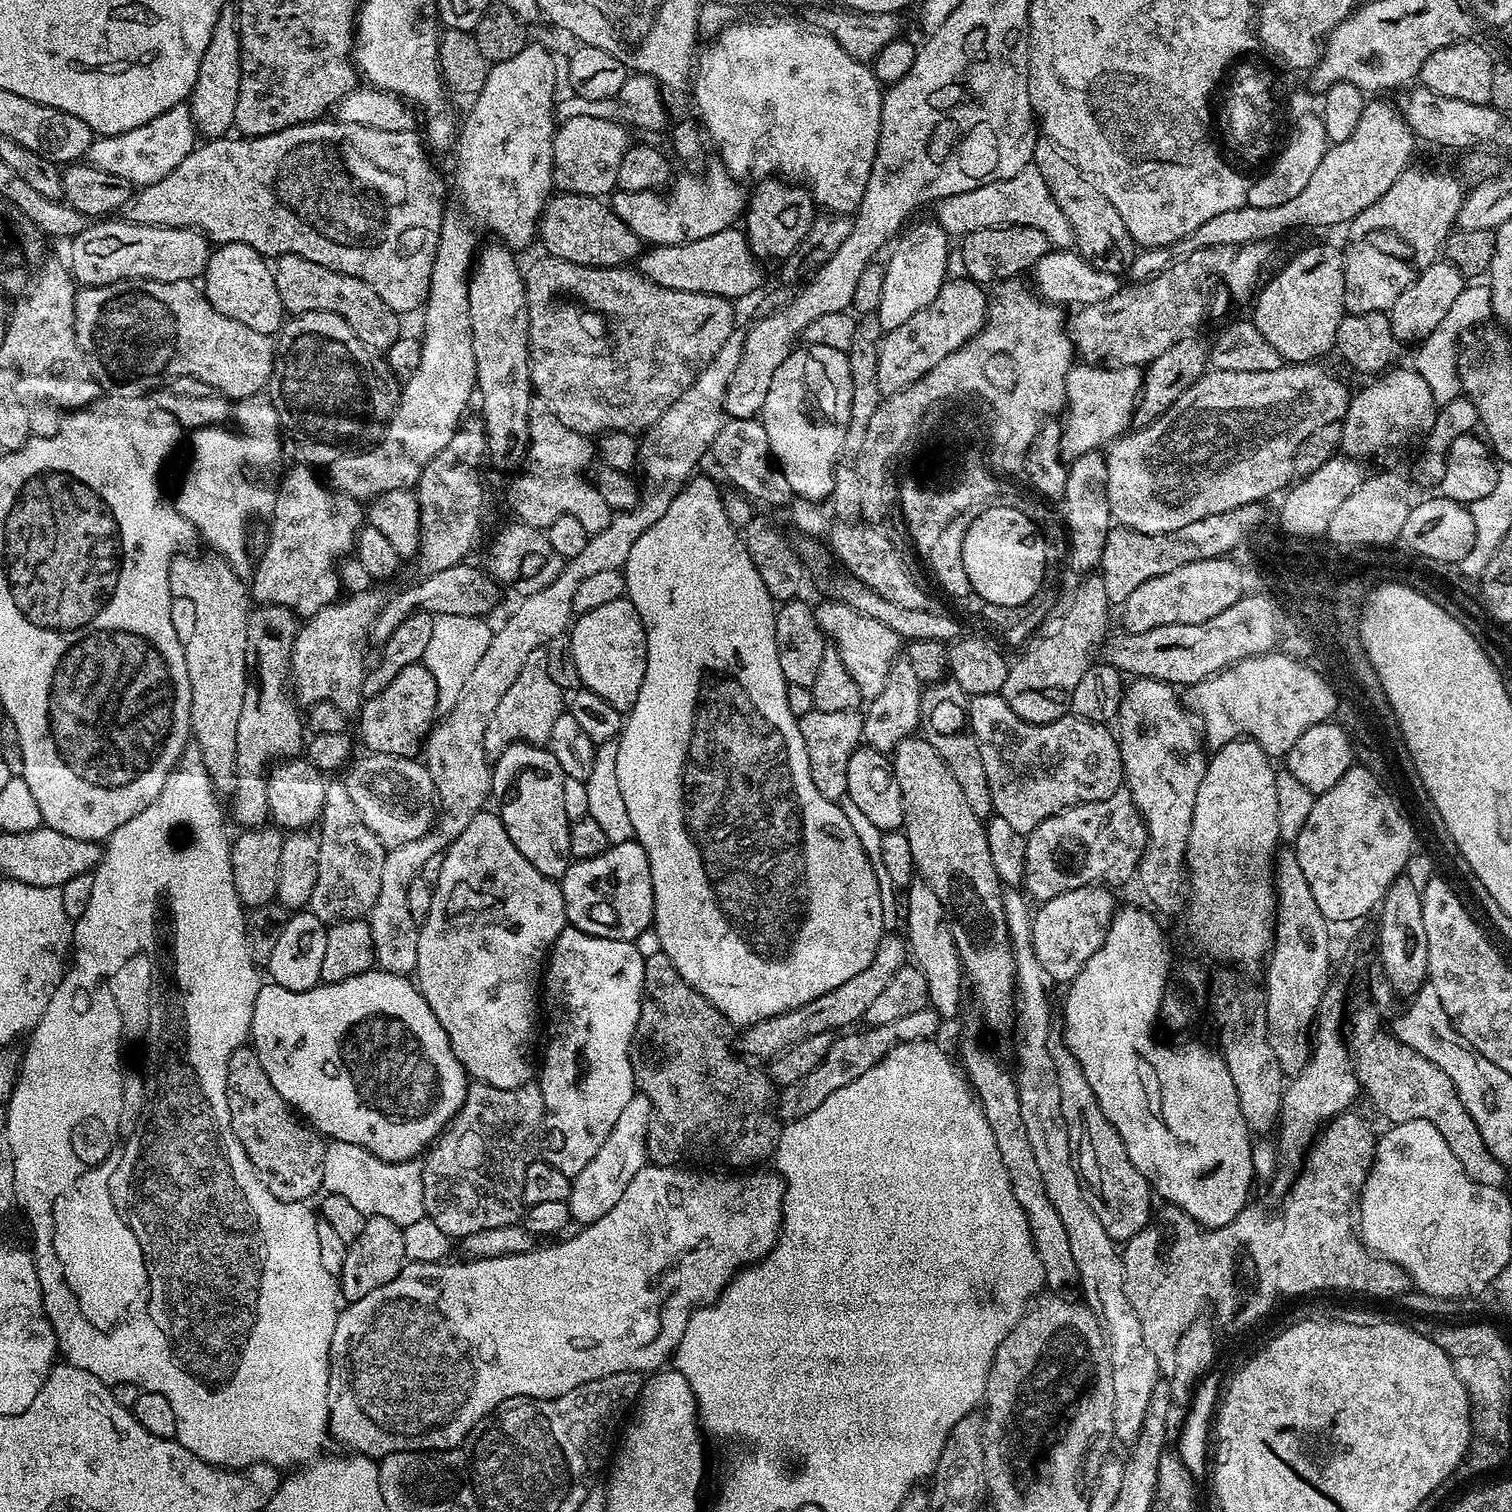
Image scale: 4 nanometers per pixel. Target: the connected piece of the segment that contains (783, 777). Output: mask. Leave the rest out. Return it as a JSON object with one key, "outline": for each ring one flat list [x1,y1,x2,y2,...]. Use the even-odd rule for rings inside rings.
{"outline":[[693,475,692,479,681,488,680,493,670,502,670,510,666,510,666,514,662,514,662,518,658,518,658,522,654,522,654,526,650,526,650,530,646,530,646,534,642,534,642,538,638,538,638,542,634,542,634,547,630,550,630,558,626,558,622,569,626,598,630,602,634,602,634,606,644,623,646,674,642,678,642,690,638,690,638,702,634,702,634,706,626,714,626,719,620,729,616,746,618,750,618,758,616,759,618,762,618,786,622,789,622,799,625,800,626,810,630,814,633,837,640,843,642,850,646,850,650,862,650,882,654,886,654,914,652,919,654,930,660,939,660,950,667,954,670,962,674,962,678,974,682,974,685,982,694,990,698,990,698,994,706,997,728,1020,729,1024,747,1026,762,1022,771,1016,782,1014,786,1010,794,1010,806,1002,814,1002,814,998,822,998,822,994,850,982,850,978,854,978,854,974,862,974,862,970,866,970,866,966,870,966,870,962,876,957,878,942,886,934,886,928,884,928,886,901,880,896,880,887,876,877,877,869,874,864,872,868,871,862,868,861,868,856,864,853,864,844,860,841,860,836,856,833,851,818,840,809,841,805,837,801,822,798,822,794,818,794,818,786,814,786,814,778,810,778,810,758,806,754,806,742,802,742,800,722,798,717,790,714,790,706,786,706,786,690,789,682,782,674,782,666,778,666,778,646,776,645,777,605,774,603,772,595,766,590,766,582,762,582,762,574,758,574,758,570,754,570,754,562,750,562,748,545,742,539,741,533,740,536,736,533,739,532,737,525,732,524,730,518,726,518,721,489,716,489,716,484,710,477,700,475]]}

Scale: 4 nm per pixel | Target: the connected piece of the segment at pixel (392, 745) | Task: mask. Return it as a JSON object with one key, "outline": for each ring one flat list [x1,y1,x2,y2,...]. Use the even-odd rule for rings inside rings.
{"outline":[[422,662,406,666,386,690,377,696,369,696,361,704,360,740,372,754,390,754,416,758,421,755,425,741,438,720,438,686,434,686,434,674]]}

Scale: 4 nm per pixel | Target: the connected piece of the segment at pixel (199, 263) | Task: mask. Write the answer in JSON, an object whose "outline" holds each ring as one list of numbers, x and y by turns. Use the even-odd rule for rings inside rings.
{"outline":[[108,218,103,222,89,223,77,236,71,237,66,255,66,263,77,285,85,288,113,284,119,280,157,280,158,282,195,281,203,277,207,266,210,241,195,228,163,228,162,226,146,226,133,224,127,219]]}

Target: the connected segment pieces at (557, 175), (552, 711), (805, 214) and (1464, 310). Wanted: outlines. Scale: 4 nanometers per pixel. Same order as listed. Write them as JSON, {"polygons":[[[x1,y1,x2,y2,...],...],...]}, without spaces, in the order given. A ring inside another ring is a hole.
{"polygons":[[[578,117,557,127,552,138,552,182,560,192,604,198,616,188,620,163,630,147,629,129,623,123,616,123,615,119]],[[547,647,534,650,522,666,522,674,514,678,514,686,502,694,502,702,490,714,490,726,486,726,485,754,495,758,504,753,512,744,547,745,550,732,554,730,554,718,558,718,566,708,566,696,560,687,550,678,550,670,546,670]],[[764,178,756,189,751,189,746,200,746,211,742,217,742,228,758,258,773,256,776,262,783,262,795,253,806,238,813,220,818,215,818,205,807,187,784,178]],[[1484,282,1465,283,1462,294,1450,305,1450,311,1446,318,1434,326,1432,333,1422,341,1416,352,1416,357,1410,360,1411,367,1425,380,1426,386,1430,386,1430,394,1434,394,1437,405,1445,404,1461,395,1460,370,1456,366,1456,354,1462,337,1473,331,1477,326,1493,319,1492,314,1492,290]]]}

